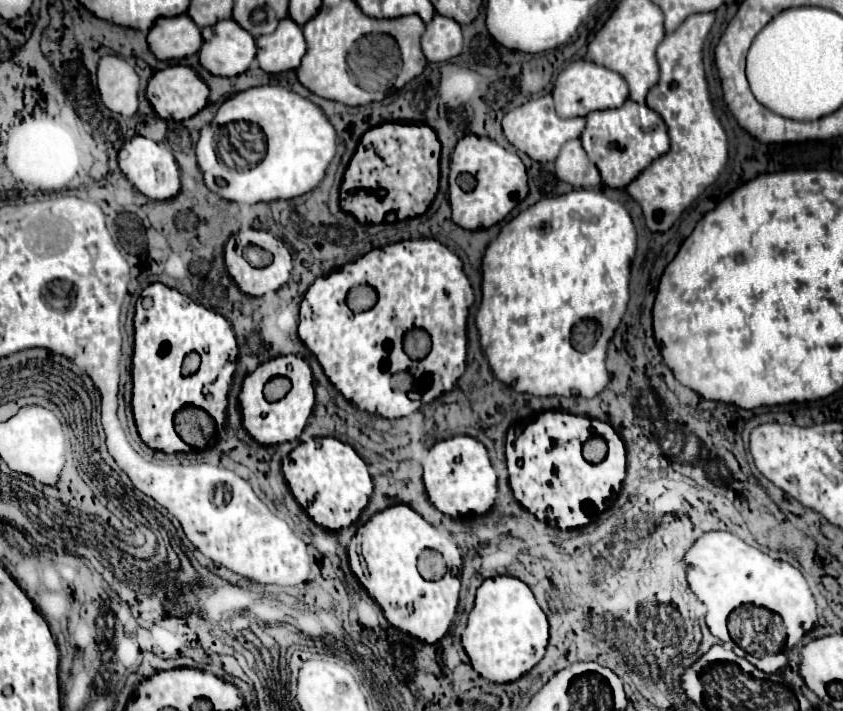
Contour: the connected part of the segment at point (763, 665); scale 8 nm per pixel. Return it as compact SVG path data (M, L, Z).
M733 648L737 656L743 656L745 660L749 660L753 666L757 666L763 672L781 672L785 666L779 666L779 656L775 658L767 658L767 660L755 660L755 656L747 656L747 652L739 652L739 648Z

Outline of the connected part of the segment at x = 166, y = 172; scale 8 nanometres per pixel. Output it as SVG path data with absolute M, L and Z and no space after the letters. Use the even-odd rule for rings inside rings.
M135 136L131 142L123 144L123 148L119 150L119 166L125 174L125 178L145 196L155 198L155 200L169 200L173 196L177 196L179 188L181 188L181 180L179 180L179 164L175 162L171 150L167 146L161 146L149 138L143 136Z

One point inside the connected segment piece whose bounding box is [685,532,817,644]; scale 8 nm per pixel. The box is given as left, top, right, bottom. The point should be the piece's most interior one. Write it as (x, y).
(725, 573)

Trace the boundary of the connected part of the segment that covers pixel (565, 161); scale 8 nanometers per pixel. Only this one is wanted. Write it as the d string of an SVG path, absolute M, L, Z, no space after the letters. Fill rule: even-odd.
M569 140L563 144L555 160L555 174L559 180L569 182L575 188L593 188L601 184L599 170L587 158L581 140Z

